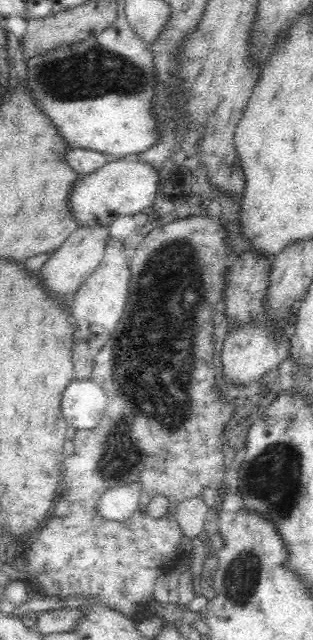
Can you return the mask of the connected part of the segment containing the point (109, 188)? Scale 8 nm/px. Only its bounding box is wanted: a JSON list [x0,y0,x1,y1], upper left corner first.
[70,157,160,226]

